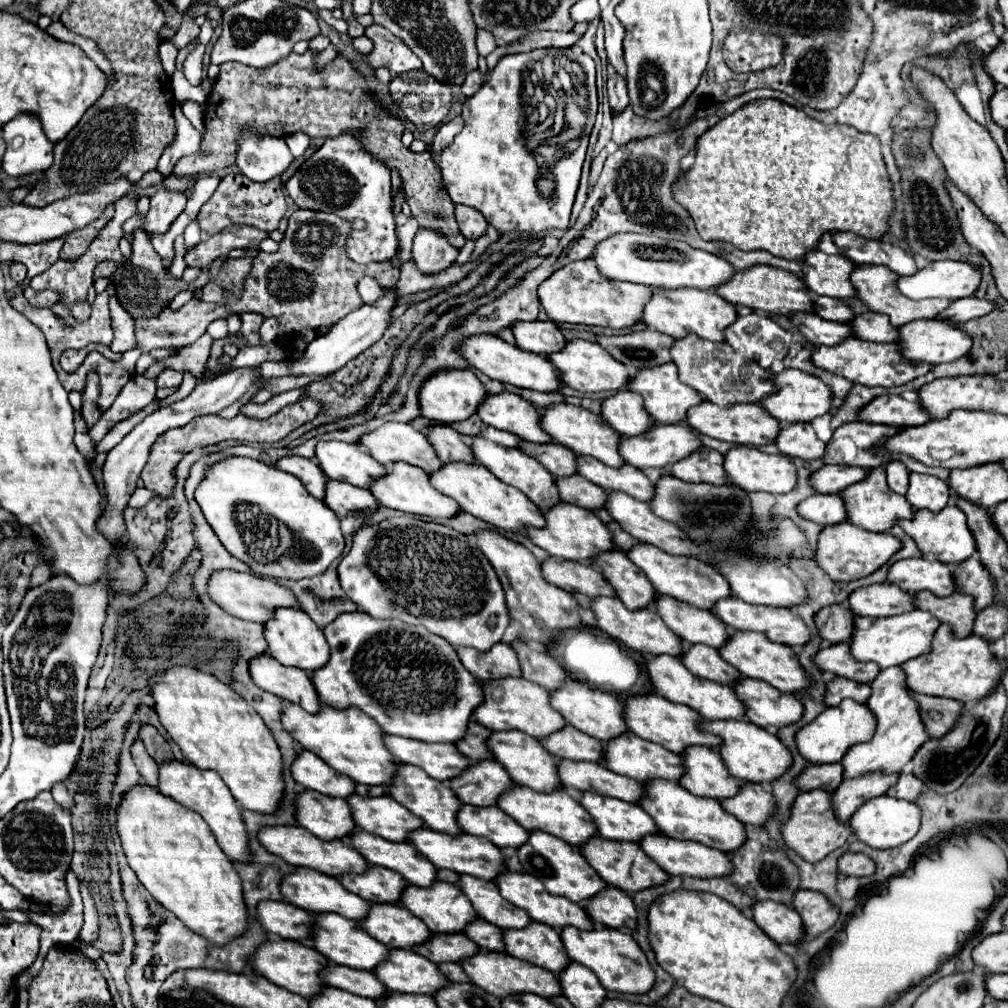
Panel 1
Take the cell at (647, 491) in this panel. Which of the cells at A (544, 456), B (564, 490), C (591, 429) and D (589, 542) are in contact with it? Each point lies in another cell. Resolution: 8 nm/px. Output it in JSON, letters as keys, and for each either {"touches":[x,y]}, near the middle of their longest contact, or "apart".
{"A":{"touches":[575,463]},"B":{"touches":[591,481]},"C":{"touches":[600,460]},"D":"apart"}

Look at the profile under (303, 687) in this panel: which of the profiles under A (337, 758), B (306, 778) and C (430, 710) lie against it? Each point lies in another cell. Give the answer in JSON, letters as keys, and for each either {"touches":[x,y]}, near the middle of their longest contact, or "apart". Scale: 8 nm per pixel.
{"A":{"touches":[301,706]},"B":"apart","C":{"touches":[315,689]}}

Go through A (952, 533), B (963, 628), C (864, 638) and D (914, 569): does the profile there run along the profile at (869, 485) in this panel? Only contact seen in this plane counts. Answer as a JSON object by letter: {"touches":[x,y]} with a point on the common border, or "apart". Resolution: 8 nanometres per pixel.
{"A":{"touches":[906,518]},"B":"apart","C":"apart","D":"apart"}

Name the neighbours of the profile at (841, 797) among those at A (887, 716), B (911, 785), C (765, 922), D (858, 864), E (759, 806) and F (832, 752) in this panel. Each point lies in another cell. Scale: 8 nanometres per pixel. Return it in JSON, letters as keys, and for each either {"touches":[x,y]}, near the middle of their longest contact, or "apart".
{"A":{"touches":[870,774]},"B":{"touches":[892,784]},"C":"apart","D":"apart","E":"apart","F":"apart"}

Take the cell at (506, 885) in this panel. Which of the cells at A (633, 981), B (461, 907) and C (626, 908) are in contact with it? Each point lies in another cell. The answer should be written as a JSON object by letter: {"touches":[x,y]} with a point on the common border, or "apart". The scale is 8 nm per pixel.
{"A":{"touches":[576,927]},"B":"apart","C":{"touches":[587,914]}}

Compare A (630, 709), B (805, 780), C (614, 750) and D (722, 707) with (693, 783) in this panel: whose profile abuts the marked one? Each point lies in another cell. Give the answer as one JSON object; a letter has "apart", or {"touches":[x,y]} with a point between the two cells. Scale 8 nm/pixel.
{"A":{"touches":[699,744]},"B":"apart","C":{"touches":[682,766]},"D":"apart"}

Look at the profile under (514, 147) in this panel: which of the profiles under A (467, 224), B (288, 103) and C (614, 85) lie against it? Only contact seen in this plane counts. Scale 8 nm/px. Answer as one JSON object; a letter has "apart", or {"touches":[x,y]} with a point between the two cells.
{"A":{"touches":[474,208]},"B":{"touches":[445,189]},"C":"apart"}

